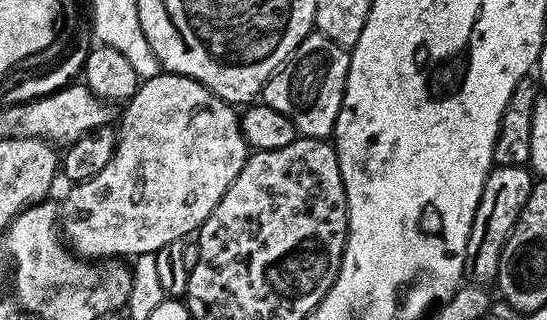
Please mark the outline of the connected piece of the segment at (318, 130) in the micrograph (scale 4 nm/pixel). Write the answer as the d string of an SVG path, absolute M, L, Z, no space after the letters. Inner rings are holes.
M309 33L290 53L290 57L266 81L262 102L278 109L294 125L297 136L327 140L335 132L336 118L344 100L350 55L330 37Z

